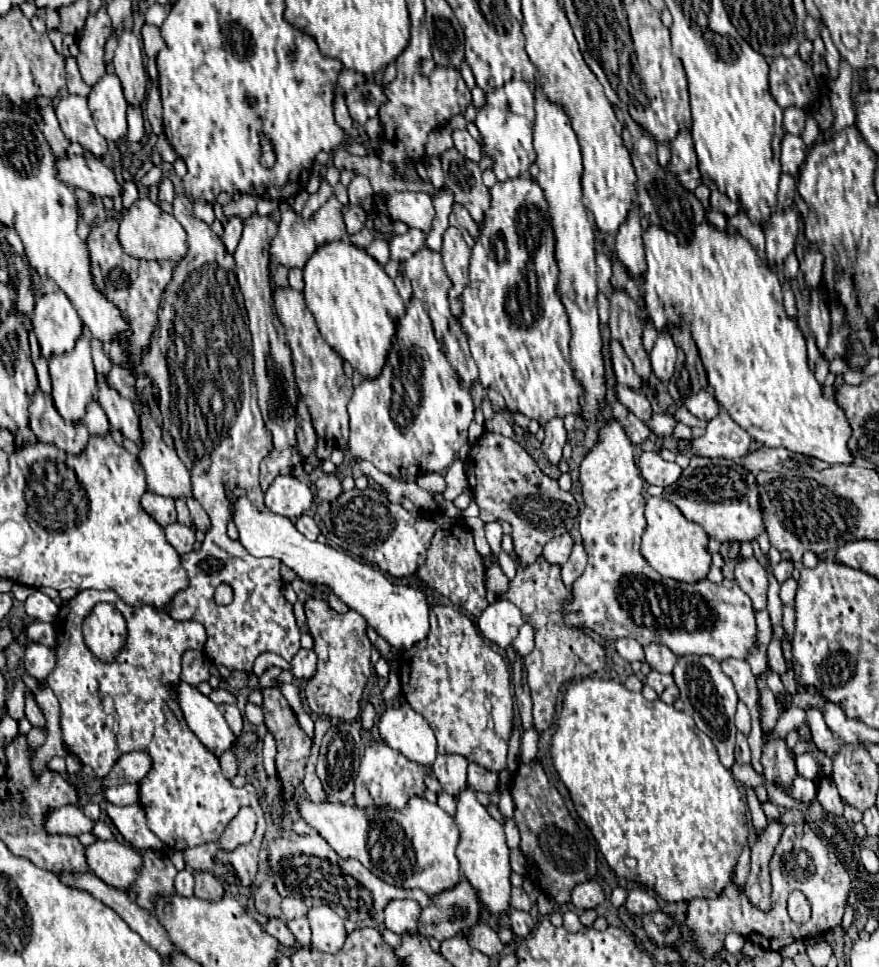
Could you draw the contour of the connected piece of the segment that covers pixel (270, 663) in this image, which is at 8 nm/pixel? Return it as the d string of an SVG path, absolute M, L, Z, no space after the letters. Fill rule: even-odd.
M262 653L258 659L256 659L256 665L254 665L254 673L256 675L262 675L268 667L280 667L280 669L288 669L288 663L282 659L282 657L276 657L274 653Z

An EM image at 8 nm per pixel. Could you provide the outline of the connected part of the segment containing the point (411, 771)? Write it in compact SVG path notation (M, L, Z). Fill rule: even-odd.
M372 741L360 761L360 771L356 777L356 791L354 799L358 807L394 807L394 809L404 809L412 797L424 797L426 791L426 775L428 767L418 765L408 761L400 751L392 749L384 741Z

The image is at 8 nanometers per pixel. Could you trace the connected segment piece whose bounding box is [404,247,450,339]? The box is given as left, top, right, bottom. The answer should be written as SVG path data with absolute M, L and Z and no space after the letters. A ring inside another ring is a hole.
M423 247L414 257L405 261L404 273L411 281L413 297L420 297L426 303L436 337L442 339L450 321L446 297L450 281L444 273L441 253Z

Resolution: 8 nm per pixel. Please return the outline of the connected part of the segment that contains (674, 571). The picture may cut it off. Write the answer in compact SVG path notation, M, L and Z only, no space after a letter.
M648 497L644 513L648 527L642 535L640 553L650 563L650 567L654 567L660 575L676 581L684 581L684 583L702 581L710 569L710 553L706 549L708 535L704 533L704 529L688 521L680 513L680 509L674 503L666 501L664 497Z

